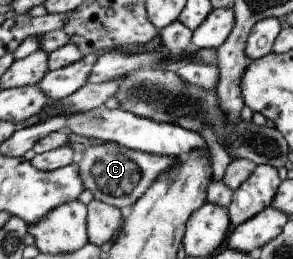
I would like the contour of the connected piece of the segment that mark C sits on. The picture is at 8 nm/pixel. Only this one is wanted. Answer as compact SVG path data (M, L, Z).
M104 142L76 155L75 164L78 166L84 189L90 190L93 199L119 209L121 206L135 203L162 172L176 164L176 160L172 157L147 154L115 143Z

